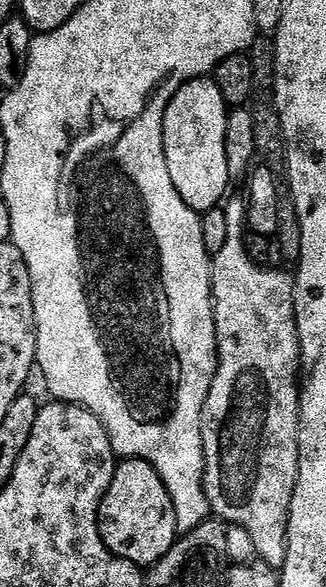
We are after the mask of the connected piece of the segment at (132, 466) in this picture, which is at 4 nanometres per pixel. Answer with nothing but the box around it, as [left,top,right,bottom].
[96,458,178,570]

